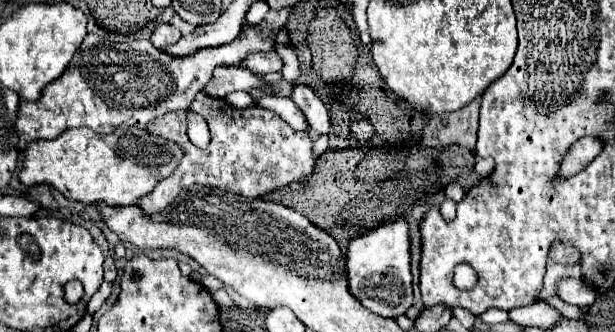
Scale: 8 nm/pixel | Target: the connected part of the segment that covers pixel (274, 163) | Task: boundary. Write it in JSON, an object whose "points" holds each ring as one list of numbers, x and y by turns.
{"points":[[199,92,191,104,191,110,199,116,205,118,209,132,211,132,211,142,209,148,201,150,197,148,189,136,187,136,187,122,185,114,187,110,177,110,171,114,165,114,157,122,153,122,147,130,163,136,167,140,177,142,183,146,183,160,175,168,175,172,161,180,153,194,145,196,141,202,137,202,147,214,161,212,167,204,175,200,175,196,193,186,193,184,203,184,203,186,213,186,213,188,223,188,231,190,241,196,257,198,265,196,277,188,285,188,291,182,299,182,309,178,315,166,315,158,311,154,311,138,307,132,297,132,293,130,287,122,283,122,275,112,261,108,261,106,249,106,245,110,235,110,231,108,225,100,213,98,205,92]]}

